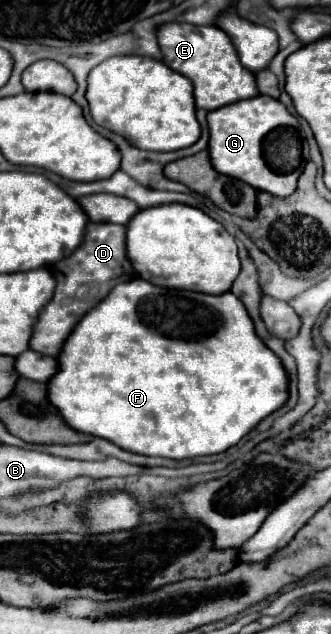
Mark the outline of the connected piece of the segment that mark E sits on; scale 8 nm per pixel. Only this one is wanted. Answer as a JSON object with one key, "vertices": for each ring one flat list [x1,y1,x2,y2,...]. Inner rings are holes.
{"vertices":[[168,22,158,28,158,44,164,56,164,64,170,66,174,72,190,78,190,82,194,84,196,108,204,108,210,112,260,94,254,74,240,64,240,58,228,34,216,26]]}

